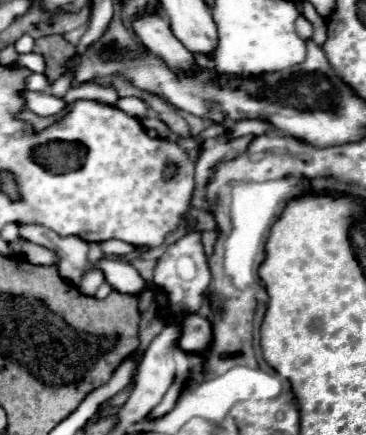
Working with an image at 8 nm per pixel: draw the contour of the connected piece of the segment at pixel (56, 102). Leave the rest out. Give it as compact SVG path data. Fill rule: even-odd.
M26 91L22 93L22 97L26 99L26 107L38 115L58 115L62 109L70 105L62 97L48 95L42 91Z

